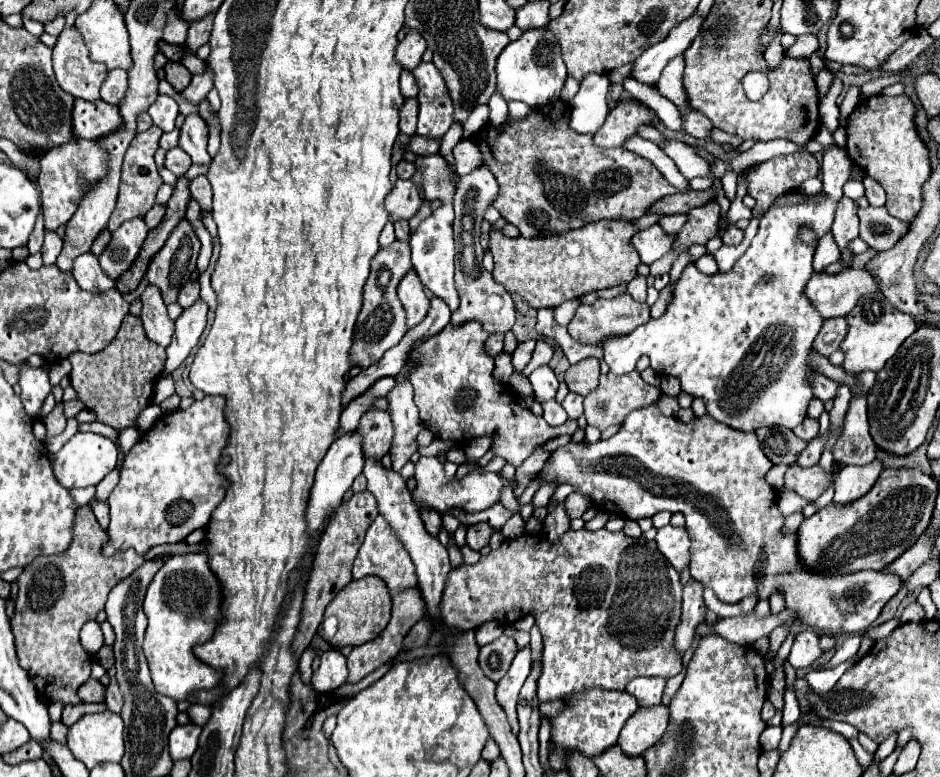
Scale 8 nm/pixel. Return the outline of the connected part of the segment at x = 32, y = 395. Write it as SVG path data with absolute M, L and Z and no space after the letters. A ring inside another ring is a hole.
M23 362L19 366L21 366L19 386L21 386L23 408L33 420L39 420L41 418L43 400L51 392L49 372L45 372L43 368L31 368L27 362Z

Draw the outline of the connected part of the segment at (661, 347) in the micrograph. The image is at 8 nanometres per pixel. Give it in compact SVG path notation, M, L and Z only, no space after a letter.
M825 124L819 126L813 140L817 140L825 148L821 162L823 198L815 200L815 196L807 196L805 202L797 204L779 204L775 200L769 206L767 214L759 220L759 232L753 238L751 246L729 272L715 272L707 276L699 272L695 264L689 264L675 286L673 304L661 318L649 320L631 334L609 336L601 342L605 350L605 360L613 374L633 372L639 356L647 354L655 372L675 376L681 382L683 392L693 398L701 398L707 406L709 416L721 424L727 424L729 428L751 432L765 426L783 426L793 430L805 420L809 402L815 396L807 382L809 374L813 372L813 340L823 326L823 318L803 294L807 280L813 276L815 246L803 242L799 238L799 232L801 228L811 228L815 232L815 242L819 242L831 230L837 204L843 198L841 188L849 180L853 164L847 152L835 146L835 140Z

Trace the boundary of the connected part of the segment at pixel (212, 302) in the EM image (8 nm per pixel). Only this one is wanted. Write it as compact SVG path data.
M217 237L212 238L213 242L213 253L210 260L210 264L207 270L200 274L199 283L200 283L200 298L204 300L210 310L215 310L217 307L216 294L213 288L211 287L211 276L215 270L215 266L220 253L220 243Z

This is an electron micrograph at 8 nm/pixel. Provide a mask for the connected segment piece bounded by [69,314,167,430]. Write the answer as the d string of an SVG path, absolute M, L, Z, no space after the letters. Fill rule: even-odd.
M127 316L125 324L121 326L117 340L99 354L81 354L75 352L69 362L73 364L71 370L71 386L77 390L77 398L85 404L87 410L97 414L97 420L119 430L135 426L137 414L149 406L149 398L153 396L155 380L159 378L165 366L167 354L165 348L159 344L151 344L145 336L141 318Z

